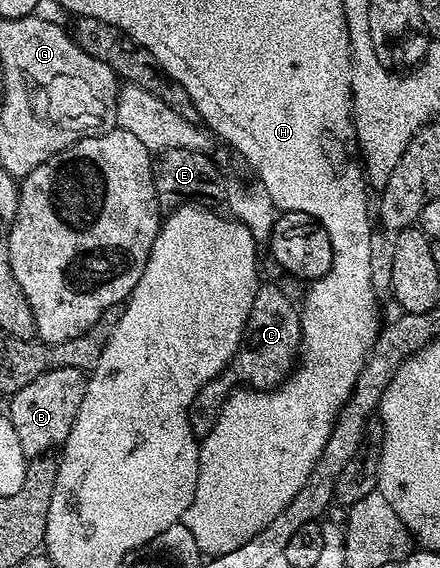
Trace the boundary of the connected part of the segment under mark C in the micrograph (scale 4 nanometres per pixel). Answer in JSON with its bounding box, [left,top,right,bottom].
[189,285,300,436]

